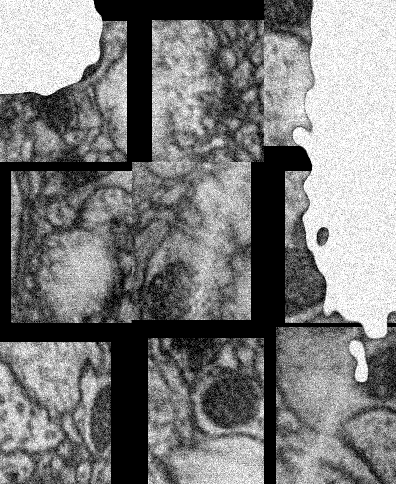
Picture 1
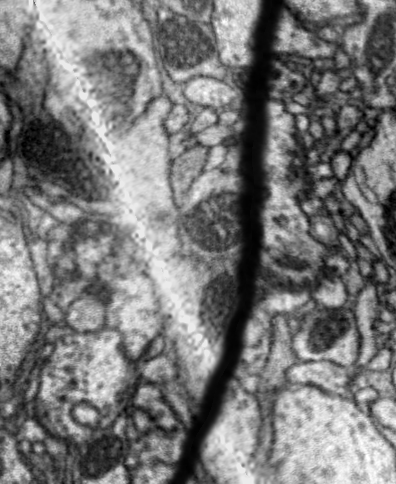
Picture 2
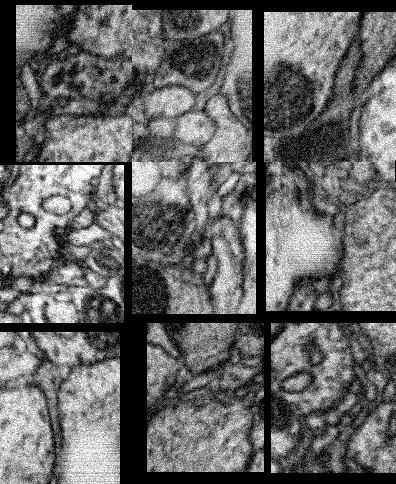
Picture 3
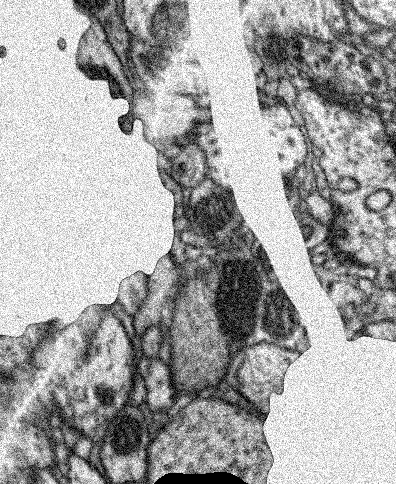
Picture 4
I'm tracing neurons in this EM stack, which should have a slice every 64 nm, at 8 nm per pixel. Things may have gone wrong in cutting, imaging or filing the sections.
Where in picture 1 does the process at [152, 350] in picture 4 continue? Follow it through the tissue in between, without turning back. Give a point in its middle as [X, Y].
[286, 420]

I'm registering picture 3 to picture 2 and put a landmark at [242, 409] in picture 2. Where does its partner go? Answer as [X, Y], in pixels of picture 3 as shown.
[70, 396]

